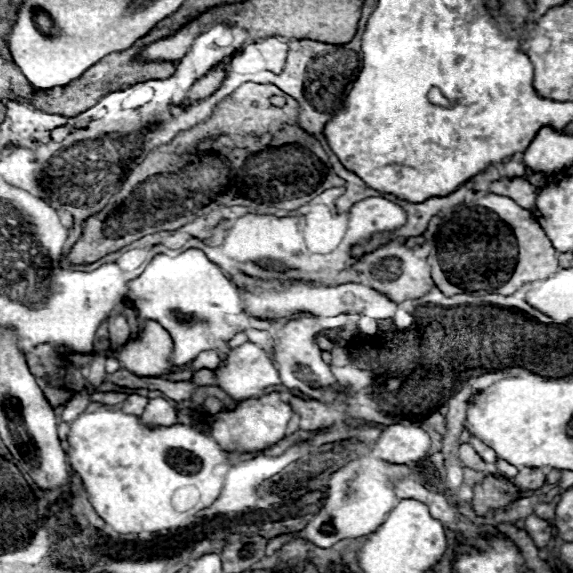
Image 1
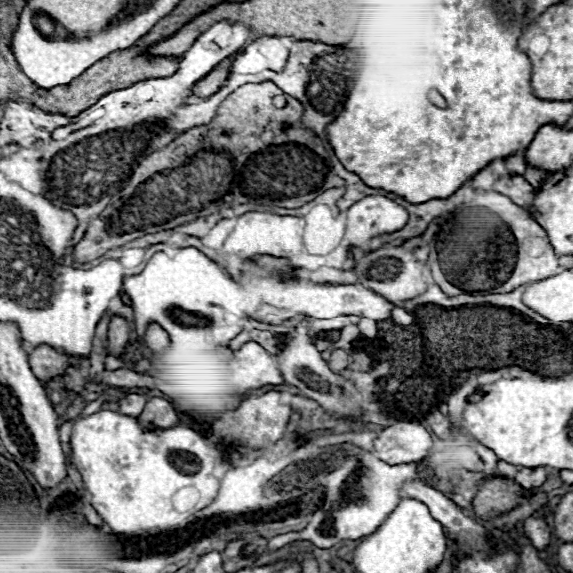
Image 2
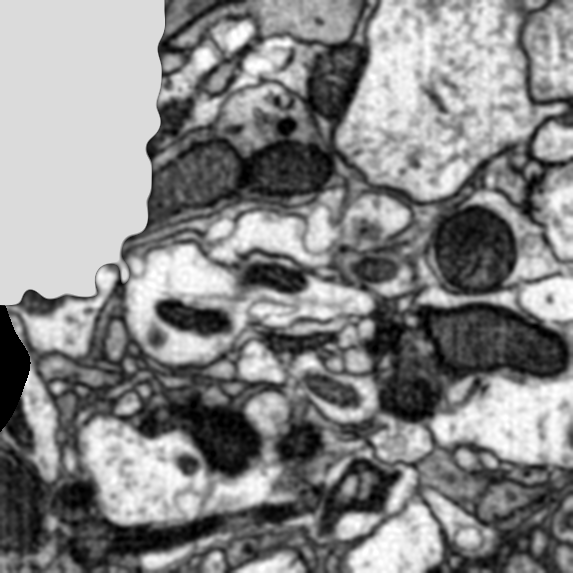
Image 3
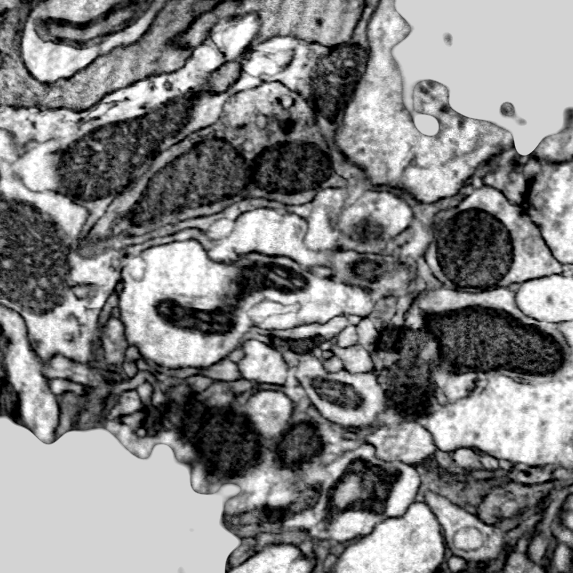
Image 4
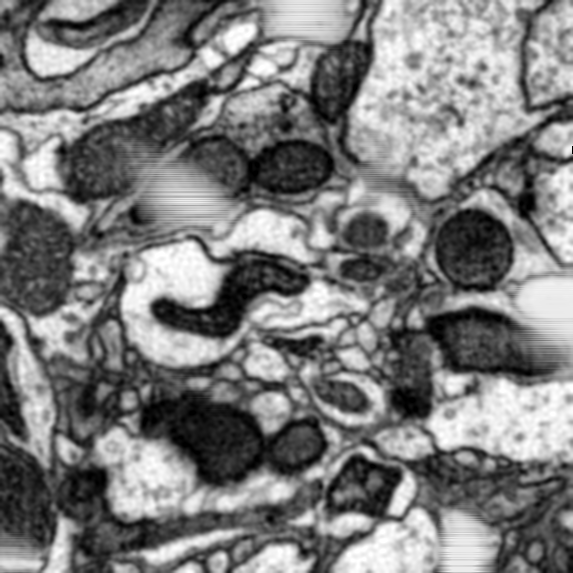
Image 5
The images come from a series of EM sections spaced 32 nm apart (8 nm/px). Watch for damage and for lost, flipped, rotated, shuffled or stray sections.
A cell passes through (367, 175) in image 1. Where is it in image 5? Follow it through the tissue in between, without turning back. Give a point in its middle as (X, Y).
(444, 89)

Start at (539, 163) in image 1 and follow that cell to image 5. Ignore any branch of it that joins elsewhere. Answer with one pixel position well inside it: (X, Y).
(561, 141)

